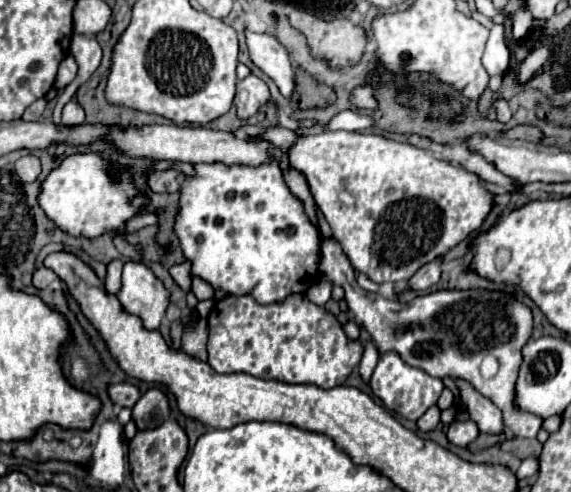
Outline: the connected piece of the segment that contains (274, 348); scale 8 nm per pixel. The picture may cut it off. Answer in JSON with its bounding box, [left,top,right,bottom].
[207,294,363,388]

